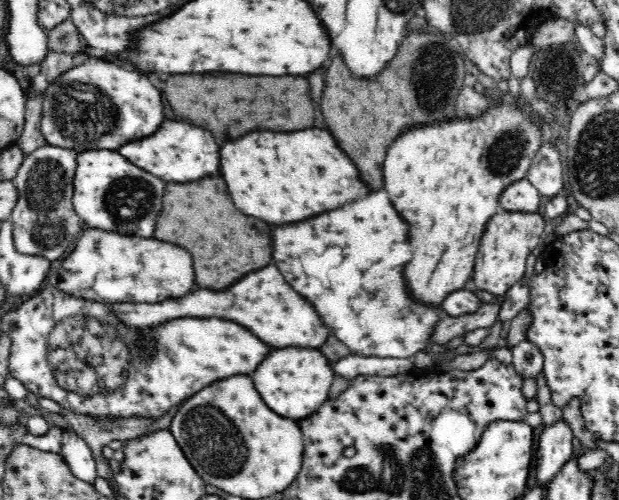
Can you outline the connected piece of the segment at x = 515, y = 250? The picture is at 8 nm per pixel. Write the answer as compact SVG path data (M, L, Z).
M500 210L492 217L479 244L475 256L472 284L477 290L484 290L495 297L503 298L508 290L523 278L526 271L527 258L532 252L539 252L542 248L543 228L546 221L539 213L521 213Z

